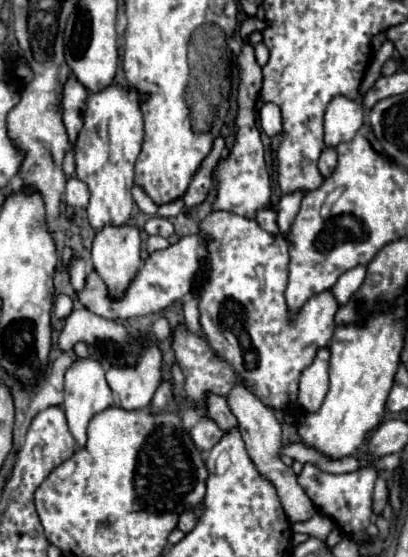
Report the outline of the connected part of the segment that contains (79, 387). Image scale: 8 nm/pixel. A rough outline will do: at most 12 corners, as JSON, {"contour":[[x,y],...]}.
{"contour":[[95,358],[65,374],[65,418],[79,448],[115,396]]}

